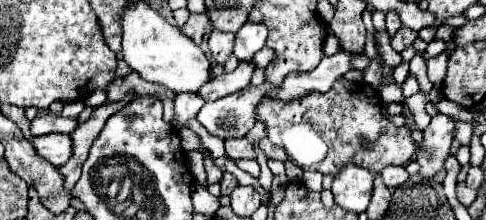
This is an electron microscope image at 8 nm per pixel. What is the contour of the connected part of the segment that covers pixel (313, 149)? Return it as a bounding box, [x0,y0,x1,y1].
[256,80,416,176]

